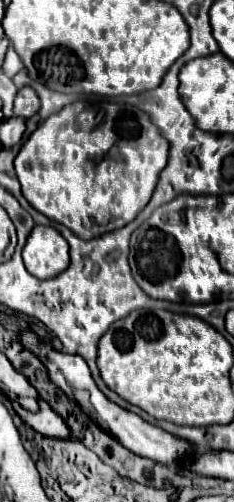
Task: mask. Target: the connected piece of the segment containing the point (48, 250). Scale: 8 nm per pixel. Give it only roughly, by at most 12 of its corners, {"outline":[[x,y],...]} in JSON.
{"outline":[[34,226],[22,250],[28,272],[48,280],[70,264],[68,242]]}

